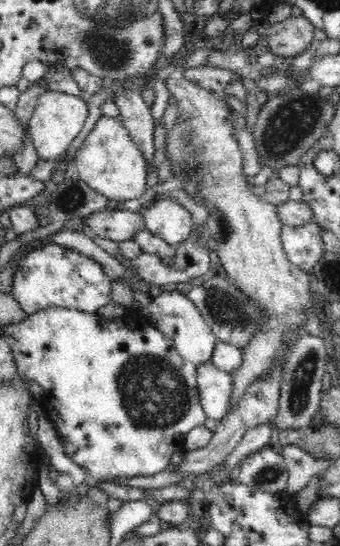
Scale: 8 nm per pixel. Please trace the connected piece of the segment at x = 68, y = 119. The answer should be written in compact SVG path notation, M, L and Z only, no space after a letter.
M49 90L39 96L35 110L27 124L30 138L36 147L39 158L47 160L63 154L75 140L77 134L83 130L89 111L87 100L80 96Z

